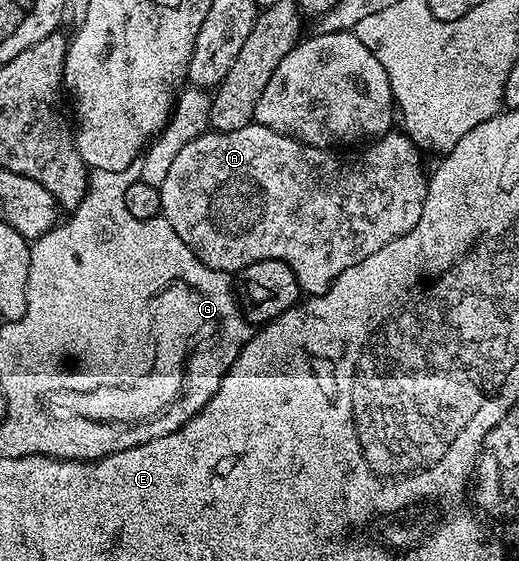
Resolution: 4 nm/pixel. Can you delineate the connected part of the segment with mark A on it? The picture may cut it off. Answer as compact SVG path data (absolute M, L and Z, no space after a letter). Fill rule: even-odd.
M256 122L230 132L206 130L199 138L187 142L187 146L183 146L183 150L179 150L175 162L171 162L171 170L167 170L167 178L163 178L163 182L159 186L161 189L161 215L167 222L171 222L171 230L175 230L175 234L179 234L179 238L183 238L186 248L191 249L207 266L220 272L236 274L255 262L264 260L287 262L287 266L291 266L291 270L299 282L302 293L306 297L318 296L333 285L335 278L339 278L339 274L343 274L343 270L355 266L355 262L363 262L363 258L383 250L383 246L387 246L387 242L410 232L415 226L415 222L419 222L419 218L423 214L429 181L427 168L425 172L424 166L421 165L420 154L422 155L422 153L419 151L418 145L413 143L412 138L404 131L390 130L385 135L366 143L362 148L365 149L355 153L354 156L336 156L338 154L336 151L304 144L291 136L284 136L275 130L267 130L267 126Z

